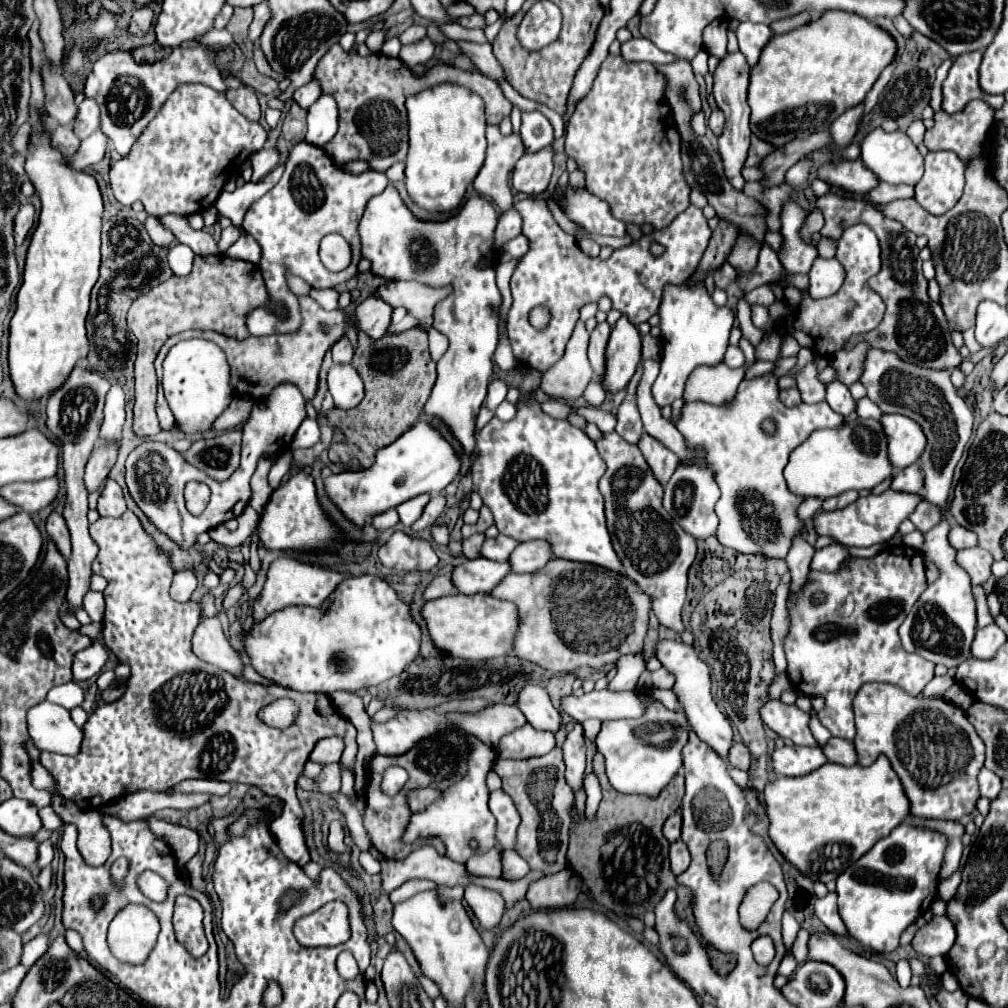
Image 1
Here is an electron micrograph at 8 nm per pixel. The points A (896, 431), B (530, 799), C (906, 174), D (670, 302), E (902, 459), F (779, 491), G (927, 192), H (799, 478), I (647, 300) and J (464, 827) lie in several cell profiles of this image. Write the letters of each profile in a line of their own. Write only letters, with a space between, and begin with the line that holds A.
A E
B
C
D
F
G
H
I
J

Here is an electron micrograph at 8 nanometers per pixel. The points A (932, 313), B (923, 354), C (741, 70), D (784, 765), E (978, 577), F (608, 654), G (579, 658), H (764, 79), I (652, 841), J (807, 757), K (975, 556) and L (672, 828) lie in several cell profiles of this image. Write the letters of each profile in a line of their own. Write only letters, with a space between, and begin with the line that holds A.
A B
C
D J
E K
F G
H
I
L

